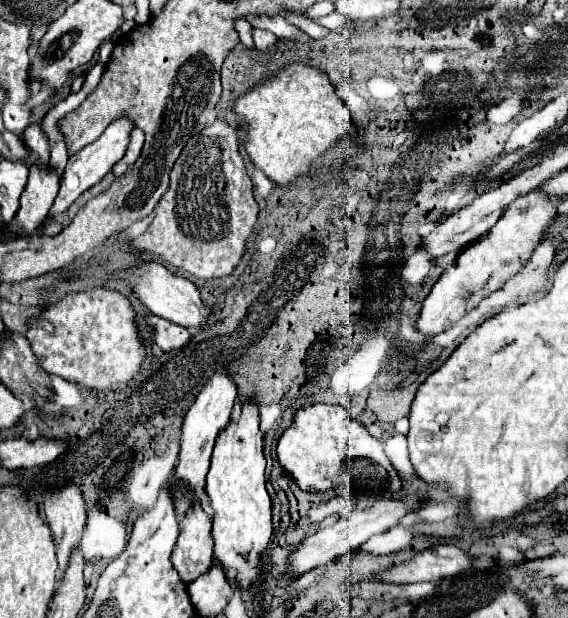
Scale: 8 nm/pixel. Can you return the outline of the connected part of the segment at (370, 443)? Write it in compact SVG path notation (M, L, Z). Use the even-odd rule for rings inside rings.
M321 403L321 405L311 405L311 407L305 407L305 409L299 409L293 425L281 435L281 439L277 443L277 457L279 457L281 467L289 473L289 477L293 477L293 481L303 491L327 493L331 489L347 487L351 491L353 499L357 501L363 495L369 497L369 495L373 495L373 491L383 493L389 487L387 467L391 467L391 463L389 463L389 459L383 451L383 441L373 437L365 429L365 425L353 421L343 407Z

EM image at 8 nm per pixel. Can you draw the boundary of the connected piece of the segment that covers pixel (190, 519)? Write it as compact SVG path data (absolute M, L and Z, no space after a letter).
M195 505L181 521L179 521L179 539L177 539L177 549L171 555L171 561L175 565L175 569L179 571L183 583L191 583L195 581L195 577L201 577L203 573L207 573L207 569L211 569L213 565L213 541L211 541L211 519L207 517L207 513L203 513L201 505Z

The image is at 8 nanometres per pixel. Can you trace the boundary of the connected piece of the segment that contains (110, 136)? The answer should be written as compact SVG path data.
M123 115L123 117L115 119L115 121L103 131L103 135L101 135L97 141L85 145L81 151L77 151L75 155L69 157L67 167L65 167L65 173L63 173L63 177L61 177L59 195L57 195L55 203L53 203L53 207L49 209L49 215L51 215L51 217L55 217L55 215L59 215L59 213L65 213L65 211L69 209L69 205L71 205L83 191L87 191L89 187L93 187L95 183L99 183L99 181L111 171L111 167L113 167L119 159L123 159L123 153L127 151L127 145L129 145L129 141L131 141L131 129L135 129L135 123L133 123L127 115Z

